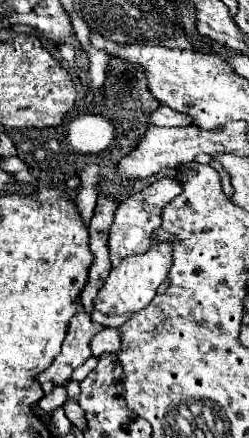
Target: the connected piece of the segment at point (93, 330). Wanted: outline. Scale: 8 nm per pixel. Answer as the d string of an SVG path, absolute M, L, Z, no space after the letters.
M80 304L68 326L66 338L62 342L62 352L52 362L52 366L38 376L38 382L46 382L46 380L52 380L54 384L68 382L74 368L84 364L92 356L90 342L102 330L104 330L104 326L92 322L90 314Z

